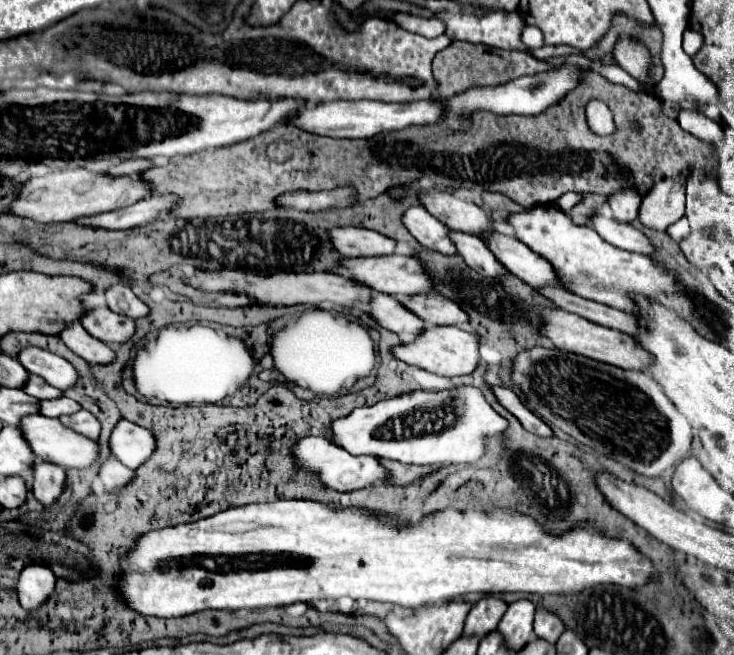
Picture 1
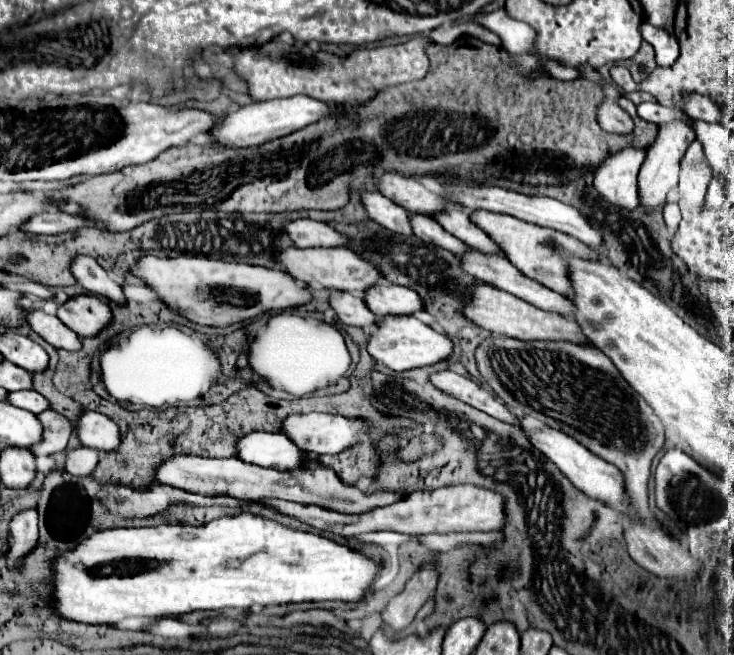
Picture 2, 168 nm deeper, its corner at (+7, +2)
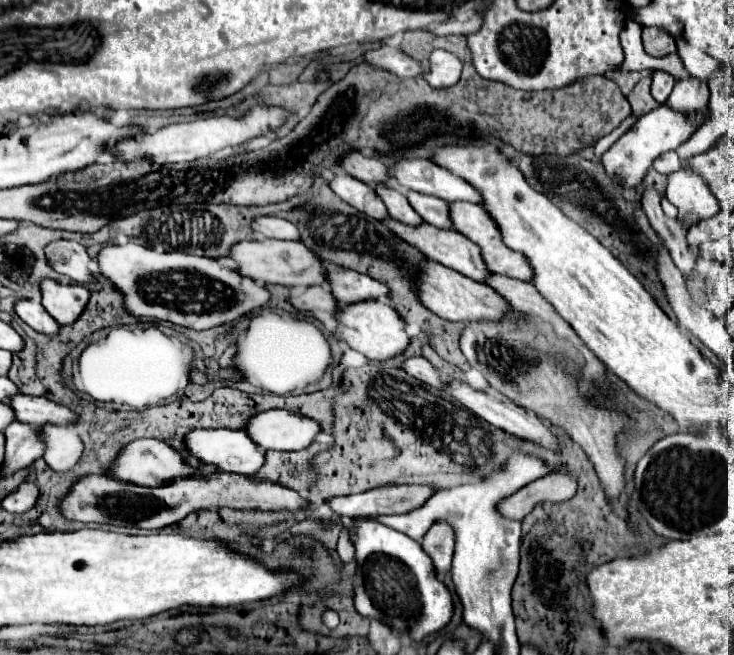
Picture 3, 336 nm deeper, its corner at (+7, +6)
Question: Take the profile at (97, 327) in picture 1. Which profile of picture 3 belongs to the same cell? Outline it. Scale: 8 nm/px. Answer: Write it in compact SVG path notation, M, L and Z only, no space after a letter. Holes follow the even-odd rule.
M42 281L42 305L46 311L60 323L70 325L74 323L86 307L90 299L90 291L82 285L62 285L54 281Z

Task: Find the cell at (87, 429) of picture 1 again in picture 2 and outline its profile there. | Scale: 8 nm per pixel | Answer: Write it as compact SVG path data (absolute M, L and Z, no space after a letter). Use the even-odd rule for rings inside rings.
M54 409L40 413L38 419L44 425L44 441L34 445L32 453L38 457L38 455L50 455L50 453L66 449L70 433L74 429L72 421L60 413L54 413Z

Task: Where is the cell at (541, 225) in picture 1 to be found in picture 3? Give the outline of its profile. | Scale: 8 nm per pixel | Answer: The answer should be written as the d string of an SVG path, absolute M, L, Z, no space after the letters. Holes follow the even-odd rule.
M454 201L454 203L450 203L450 221L454 221L454 229L458 233L466 235L472 243L476 243L480 247L480 253L482 253L482 257L484 257L486 267L490 269L490 273L500 273L500 275L506 275L506 277L512 277L512 279L530 281L530 277L532 277L530 265L526 263L526 259L520 253L508 249L502 243L500 229L496 227L496 223L490 219L490 215L480 205L466 203L466 201Z

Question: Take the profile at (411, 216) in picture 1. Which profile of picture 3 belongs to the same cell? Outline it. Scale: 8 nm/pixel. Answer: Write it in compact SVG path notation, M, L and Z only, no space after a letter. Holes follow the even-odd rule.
M334 175L330 179L330 189L348 205L356 207L358 211L366 213L368 217L374 219L384 219L388 217L386 207L382 205L382 199L374 193L372 187L368 187L366 183L350 177L350 175Z

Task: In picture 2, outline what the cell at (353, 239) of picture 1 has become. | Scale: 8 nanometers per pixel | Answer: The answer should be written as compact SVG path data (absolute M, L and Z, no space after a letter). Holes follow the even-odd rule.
M314 219L290 221L286 231L296 247L346 247L350 243L350 239L332 225Z

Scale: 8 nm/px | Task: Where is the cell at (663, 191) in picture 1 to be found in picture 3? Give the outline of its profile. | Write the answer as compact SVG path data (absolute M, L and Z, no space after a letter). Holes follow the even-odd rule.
M686 75L684 79L678 79L676 85L674 85L674 91L672 95L668 97L666 105L672 107L672 109L678 109L678 111L688 111L688 113L696 113L698 107L708 107L708 83L706 81L700 81L700 79L694 79L690 75Z

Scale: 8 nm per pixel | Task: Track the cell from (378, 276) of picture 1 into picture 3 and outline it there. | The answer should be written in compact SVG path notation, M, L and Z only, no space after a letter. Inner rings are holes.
M262 239L262 241L240 241L230 249L228 259L232 261L232 269L250 277L252 281L262 283L280 283L286 287L294 285L324 285L326 283L326 267L320 259L300 241L276 241L276 239Z

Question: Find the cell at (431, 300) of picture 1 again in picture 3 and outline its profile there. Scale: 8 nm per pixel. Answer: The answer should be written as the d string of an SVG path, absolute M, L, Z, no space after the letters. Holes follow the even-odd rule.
M342 267L328 269L326 281L330 285L330 291L334 293L334 299L340 301L340 305L350 305L368 299L388 299L390 293L384 283Z

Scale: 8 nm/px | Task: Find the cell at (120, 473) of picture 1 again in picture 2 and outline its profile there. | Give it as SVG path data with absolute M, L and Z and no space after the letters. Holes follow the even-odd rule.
M78 447L68 453L66 459L66 471L70 475L90 475L98 467L98 451L90 447Z

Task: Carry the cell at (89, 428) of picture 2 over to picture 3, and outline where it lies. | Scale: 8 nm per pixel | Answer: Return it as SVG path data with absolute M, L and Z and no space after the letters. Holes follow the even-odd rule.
M16 393L10 397L8 405L14 409L16 421L28 423L28 425L46 425L46 423L62 423L62 425L72 425L78 421L76 413L70 409L64 409L62 405L46 399L46 397L30 397Z

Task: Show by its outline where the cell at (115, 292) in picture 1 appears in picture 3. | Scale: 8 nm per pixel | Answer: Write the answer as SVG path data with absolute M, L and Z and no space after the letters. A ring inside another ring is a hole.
M58 239L46 245L46 259L52 269L56 269L62 275L72 277L78 283L92 281L92 275L88 271L88 253L86 249L76 241Z

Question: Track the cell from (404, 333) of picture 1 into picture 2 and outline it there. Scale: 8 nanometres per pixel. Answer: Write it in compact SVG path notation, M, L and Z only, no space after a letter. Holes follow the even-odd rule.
M334 291L330 297L330 303L332 303L334 311L338 313L338 319L344 325L356 325L368 333L374 333L374 325L378 325L380 317L370 313L370 309L360 293Z

